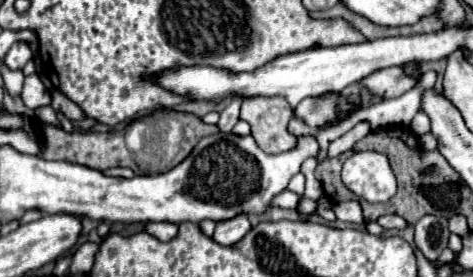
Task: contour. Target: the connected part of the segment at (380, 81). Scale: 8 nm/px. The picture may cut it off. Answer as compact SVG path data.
M383 68L377 70L375 74L369 74L367 78L361 78L359 84L367 88L371 94L385 100L385 98L399 98L401 94L405 94L415 86L415 80L405 76L405 72L399 68Z

